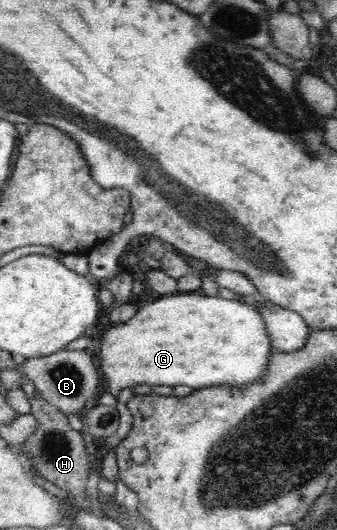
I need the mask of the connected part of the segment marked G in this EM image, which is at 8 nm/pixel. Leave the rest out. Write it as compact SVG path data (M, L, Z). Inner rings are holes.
M177 293L157 299L143 308L125 324L113 325L103 334L101 341L101 361L99 368L108 380L109 390L117 396L121 389L138 384L151 384L154 387L173 388L179 385L194 389L211 386L249 386L259 380L268 368L272 353L267 326L263 316L255 307L225 300L218 296L191 293Z

